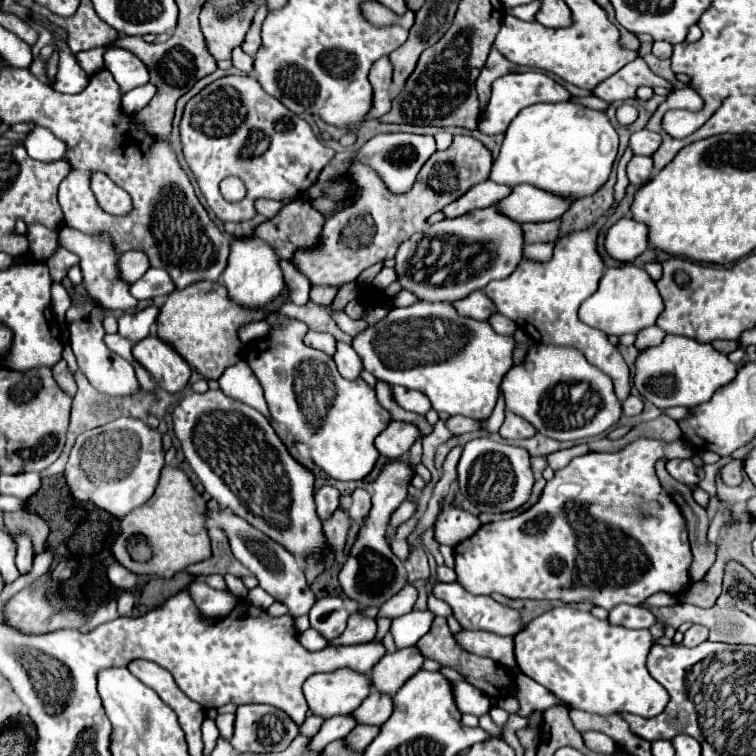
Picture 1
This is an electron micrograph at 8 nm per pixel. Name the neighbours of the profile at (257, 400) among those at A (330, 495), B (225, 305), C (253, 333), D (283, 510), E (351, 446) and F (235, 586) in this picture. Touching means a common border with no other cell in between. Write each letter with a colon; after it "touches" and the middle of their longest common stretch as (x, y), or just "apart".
A: apart
B: touches (227, 367)
C: apart
D: touches (244, 403)
E: touches (259, 384)
F: apart

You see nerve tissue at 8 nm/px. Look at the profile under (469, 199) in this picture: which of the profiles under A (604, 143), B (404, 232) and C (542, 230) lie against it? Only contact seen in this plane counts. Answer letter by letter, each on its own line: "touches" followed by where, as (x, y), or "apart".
A: touches (500, 183)
B: touches (462, 194)
C: apart

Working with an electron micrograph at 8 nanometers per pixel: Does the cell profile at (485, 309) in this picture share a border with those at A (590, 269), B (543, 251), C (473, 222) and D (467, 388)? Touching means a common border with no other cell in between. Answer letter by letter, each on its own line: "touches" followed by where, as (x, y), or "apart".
A: touches (491, 300)
B: apart
C: touches (467, 295)
D: touches (467, 315)

